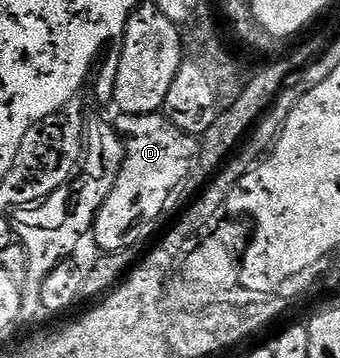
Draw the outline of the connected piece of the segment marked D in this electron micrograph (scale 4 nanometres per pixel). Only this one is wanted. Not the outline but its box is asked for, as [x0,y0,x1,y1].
[90,114,198,252]

